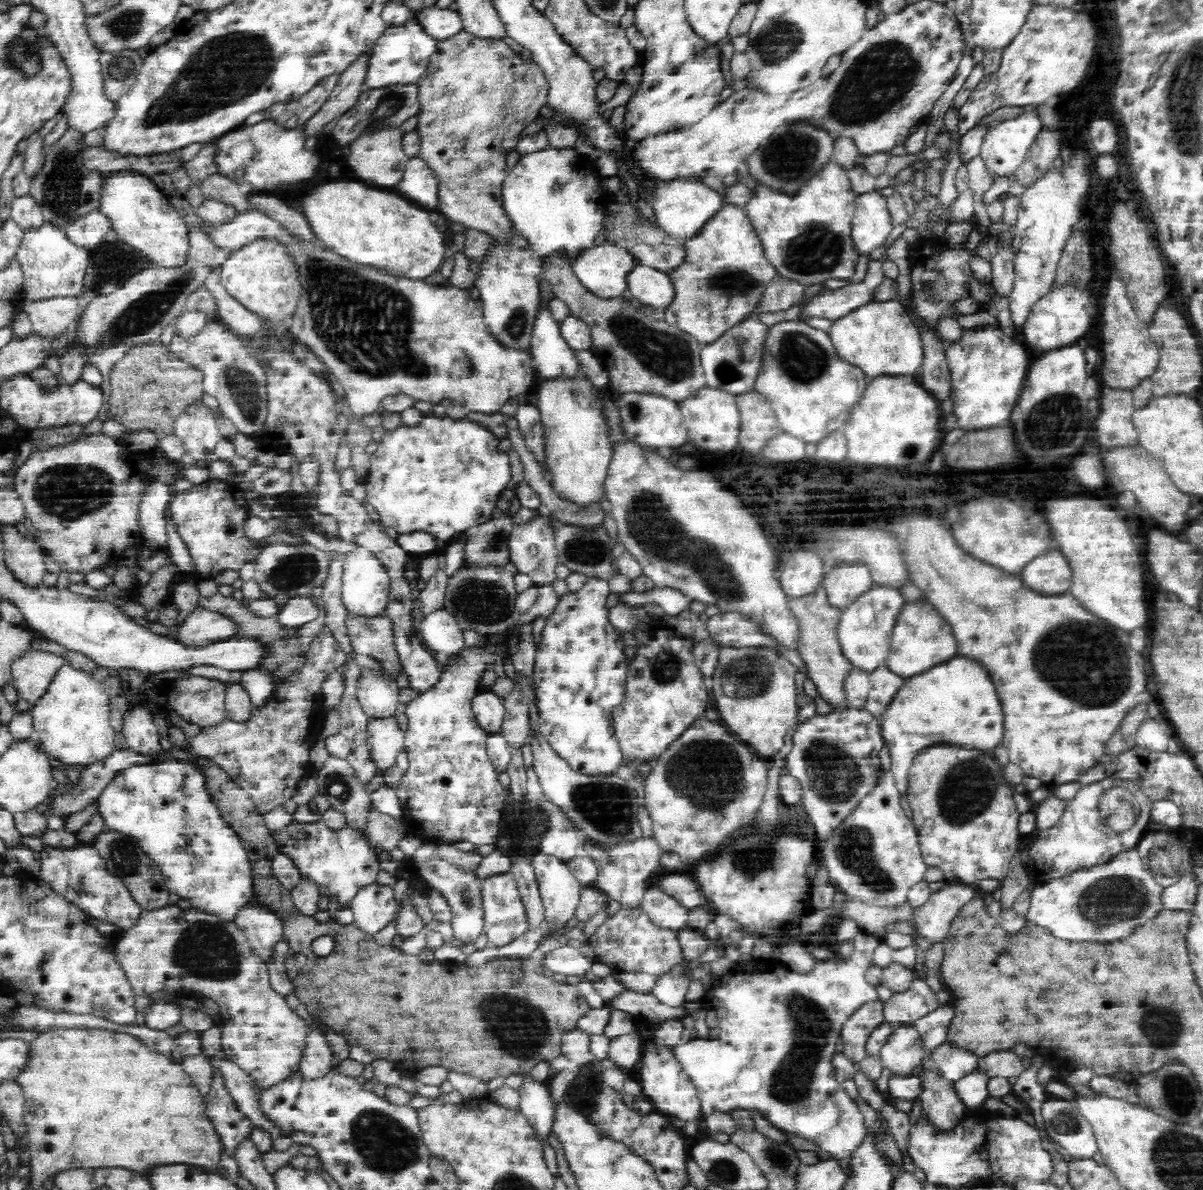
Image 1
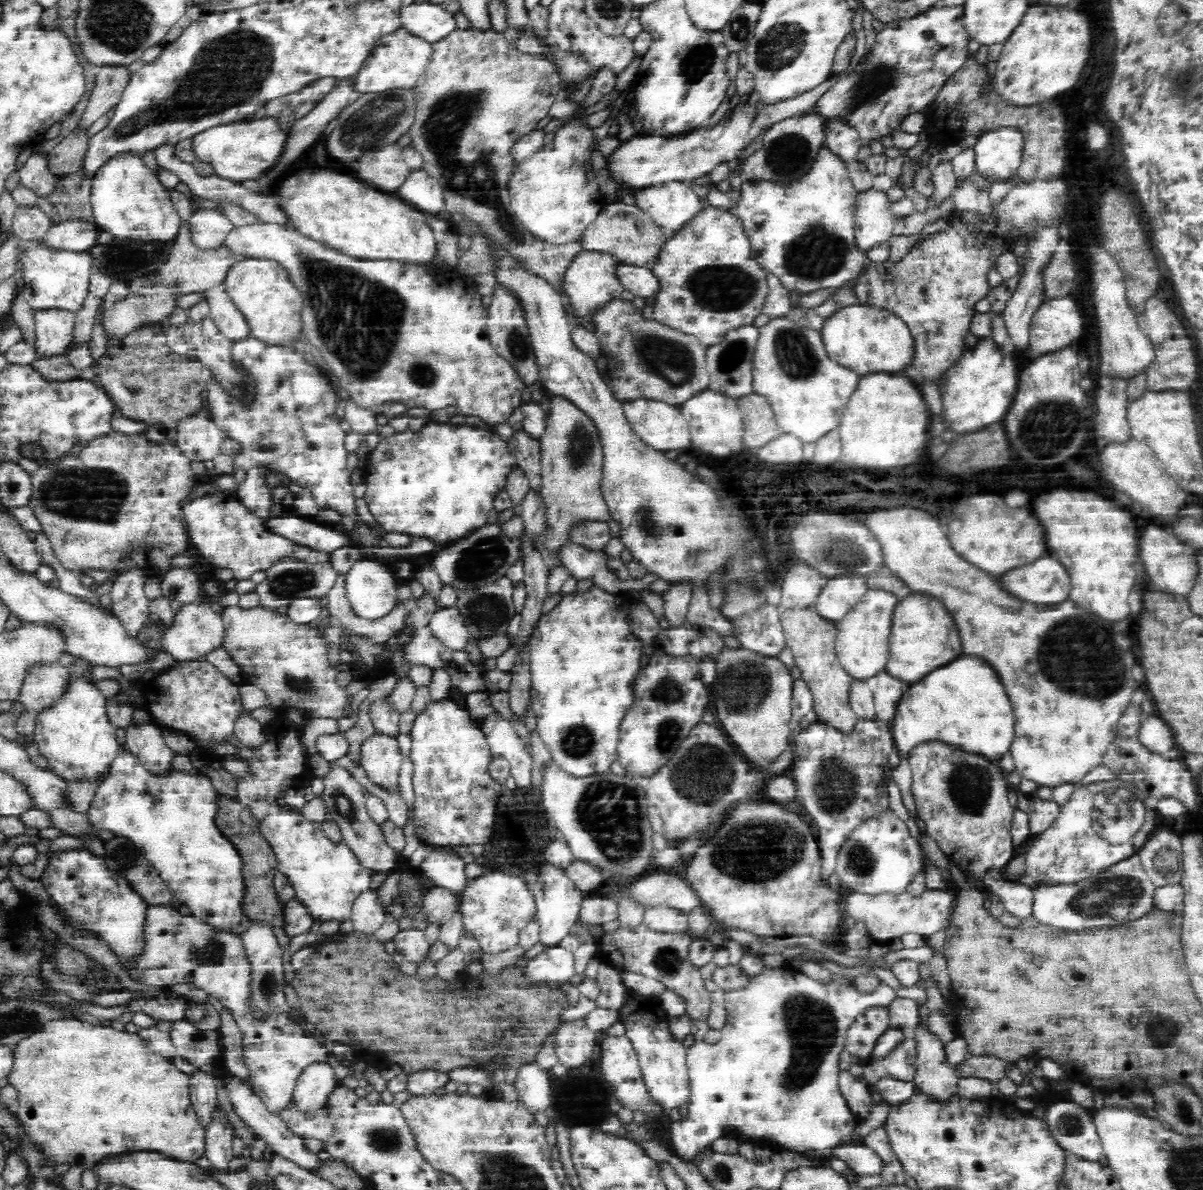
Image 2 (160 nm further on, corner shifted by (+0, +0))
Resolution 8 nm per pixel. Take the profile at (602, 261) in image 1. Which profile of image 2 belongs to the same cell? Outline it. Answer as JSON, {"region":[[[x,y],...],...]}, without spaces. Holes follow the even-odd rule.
{"region":[[[583,250],[572,260],[572,264],[568,266],[564,276],[566,295],[570,307],[576,313],[578,318],[586,318],[596,312],[596,308],[605,305],[612,299],[621,298],[620,294],[624,291],[624,287],[618,279],[617,270],[620,262],[614,256],[607,252],[596,252]]]}

